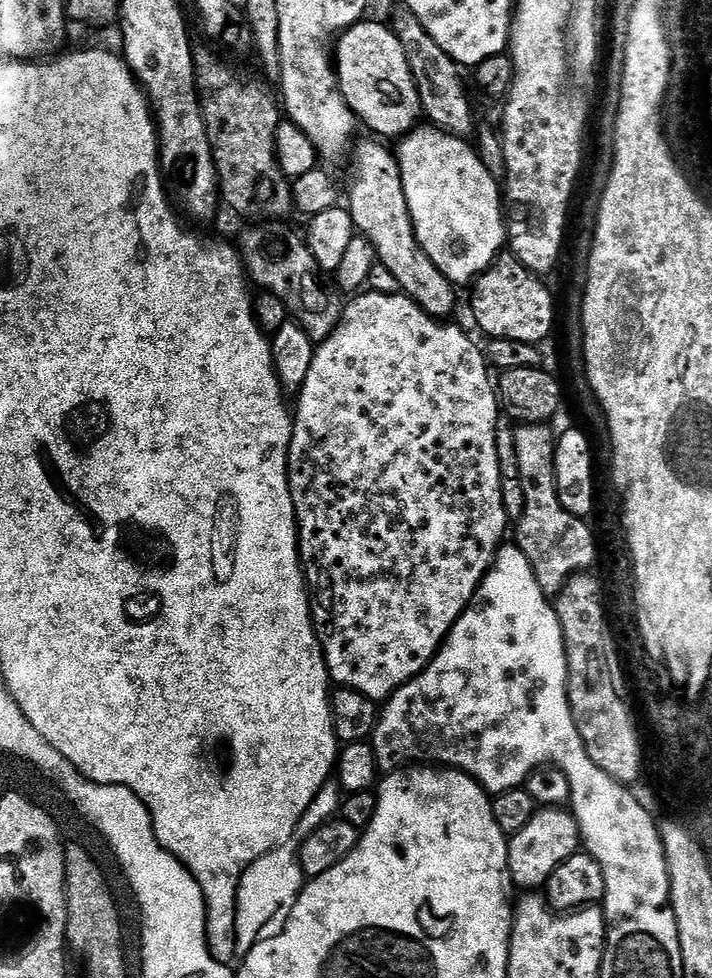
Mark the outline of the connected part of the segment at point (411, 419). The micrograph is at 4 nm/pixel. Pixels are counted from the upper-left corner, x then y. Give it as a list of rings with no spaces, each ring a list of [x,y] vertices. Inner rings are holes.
[[[368,290],[363,294],[357,295],[353,300],[356,301],[349,305],[340,327],[316,348],[316,356],[312,359],[312,365],[306,374],[306,382],[298,390],[300,406],[294,410],[295,426],[293,448],[289,456],[289,480],[292,484],[292,497],[296,502],[296,523],[300,529],[300,554],[303,563],[306,565],[306,576],[310,581],[311,595],[314,597],[316,631],[323,637],[322,643],[324,654],[328,657],[329,675],[335,683],[337,680],[337,685],[352,688],[355,692],[361,692],[363,696],[369,696],[371,700],[384,702],[387,701],[389,696],[396,693],[403,684],[409,684],[415,676],[422,674],[428,669],[428,664],[436,657],[436,653],[440,650],[440,645],[444,643],[444,639],[448,637],[448,633],[452,631],[453,626],[456,624],[456,619],[463,615],[468,605],[476,599],[476,592],[479,591],[480,584],[483,583],[484,577],[491,571],[492,564],[496,561],[497,553],[505,543],[504,535],[508,532],[510,517],[504,501],[504,475],[500,465],[500,436],[498,431],[496,432],[496,427],[500,424],[500,412],[502,416],[502,401],[485,349],[483,347],[479,348],[458,325],[448,324],[452,322],[441,322],[437,317],[419,308],[405,294]]]

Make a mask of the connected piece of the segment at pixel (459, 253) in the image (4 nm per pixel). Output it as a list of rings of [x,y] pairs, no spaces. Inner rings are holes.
[[[435,126],[419,127],[399,141],[398,159],[403,168],[405,188],[409,196],[409,204],[413,220],[417,225],[417,236],[421,240],[425,252],[438,270],[457,286],[471,285],[477,278],[483,276],[501,259],[500,251],[510,240],[510,228],[504,221],[505,197],[502,188],[496,185],[487,163],[468,145],[467,139],[451,136]]]

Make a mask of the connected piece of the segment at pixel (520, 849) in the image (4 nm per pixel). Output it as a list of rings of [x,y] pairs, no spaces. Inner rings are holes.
[[[541,807],[518,834],[508,841],[508,869],[512,875],[512,883],[520,890],[540,890],[547,885],[549,878],[572,856],[582,848],[580,826],[575,816],[567,807]]]

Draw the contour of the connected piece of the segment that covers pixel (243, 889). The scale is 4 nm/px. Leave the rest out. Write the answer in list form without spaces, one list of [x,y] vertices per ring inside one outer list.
[[[288,841],[280,847],[256,859],[243,872],[236,899],[235,934],[236,953],[245,957],[261,939],[264,929],[280,914],[290,912],[306,883],[304,867],[295,841]]]

